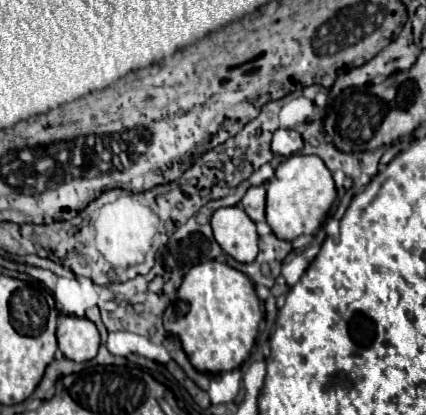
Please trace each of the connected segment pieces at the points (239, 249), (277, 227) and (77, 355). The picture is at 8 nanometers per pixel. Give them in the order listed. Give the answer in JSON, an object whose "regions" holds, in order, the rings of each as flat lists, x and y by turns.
{"regions":[[[240,206,218,208,212,216,214,238,220,248,238,262,252,262,258,254,256,224]],[[294,154,278,164,274,178,266,184,266,192,266,222,276,238,286,242,314,234,336,198,334,180,326,164,318,156,302,154]],[[60,316,56,338,62,354,74,362,88,362,98,354,100,334,86,318]]]}

